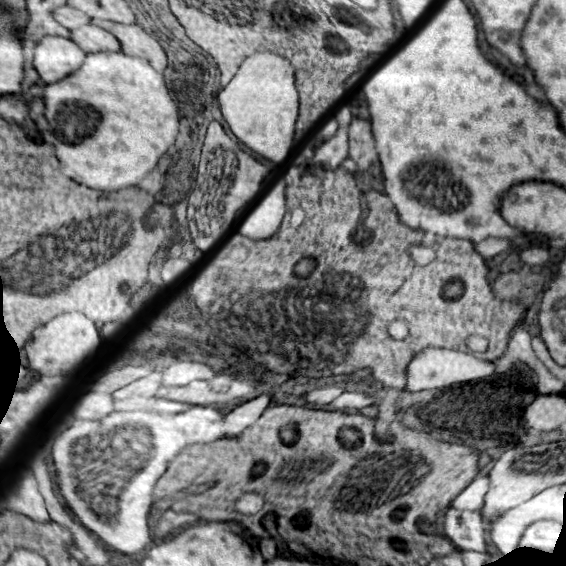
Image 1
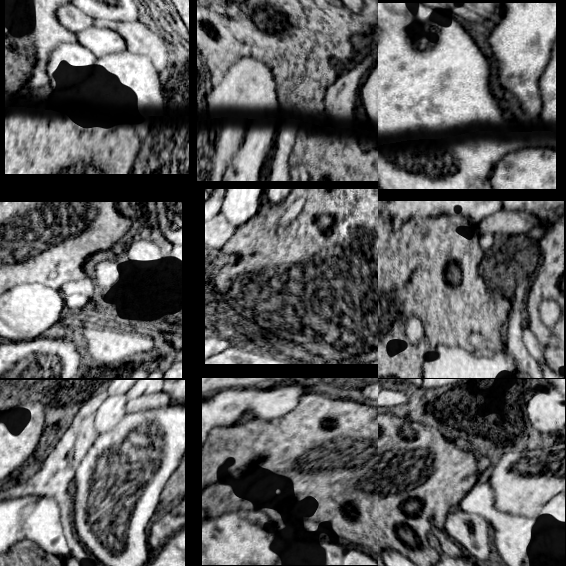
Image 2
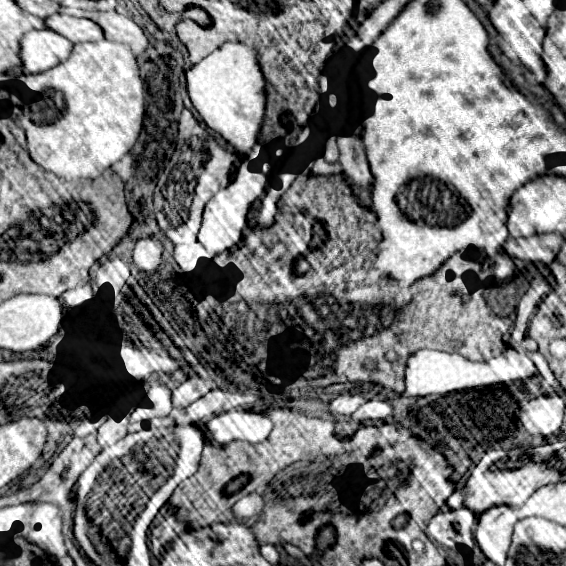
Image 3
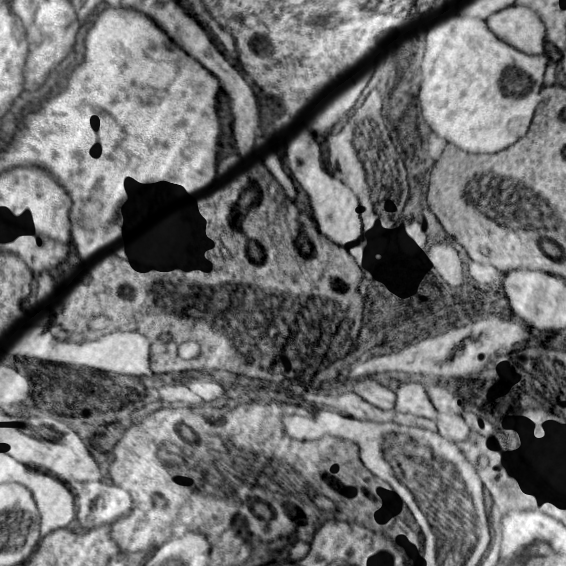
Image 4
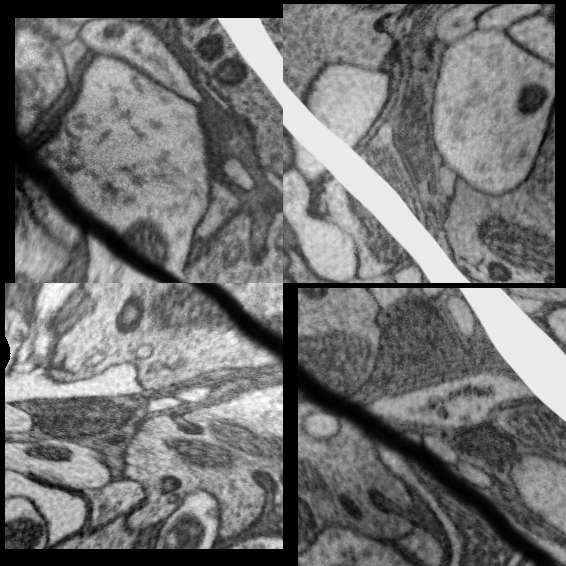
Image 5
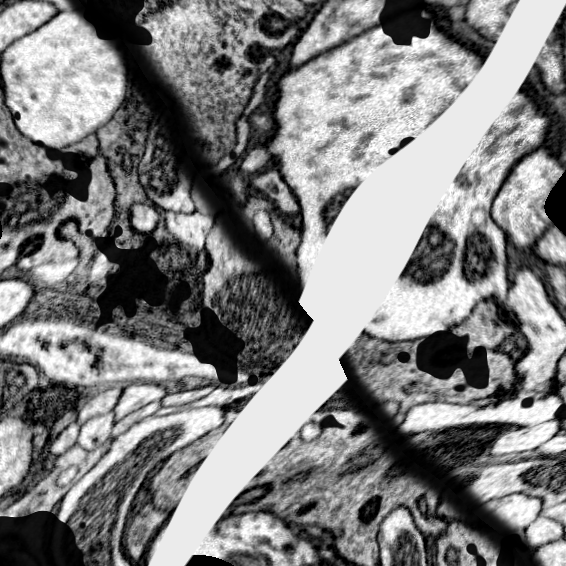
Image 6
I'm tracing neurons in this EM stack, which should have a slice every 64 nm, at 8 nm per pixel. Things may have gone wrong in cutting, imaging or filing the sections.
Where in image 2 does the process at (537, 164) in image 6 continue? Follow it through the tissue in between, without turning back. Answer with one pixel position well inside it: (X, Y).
(539, 176)

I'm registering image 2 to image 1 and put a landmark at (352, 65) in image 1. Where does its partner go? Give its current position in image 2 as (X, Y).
(338, 76)

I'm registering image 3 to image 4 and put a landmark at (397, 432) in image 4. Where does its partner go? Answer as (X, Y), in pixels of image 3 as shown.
(164, 432)

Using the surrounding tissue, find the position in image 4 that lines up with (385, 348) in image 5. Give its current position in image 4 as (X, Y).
(375, 312)

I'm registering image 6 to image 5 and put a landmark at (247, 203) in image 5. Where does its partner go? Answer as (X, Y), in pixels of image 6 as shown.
(253, 178)

